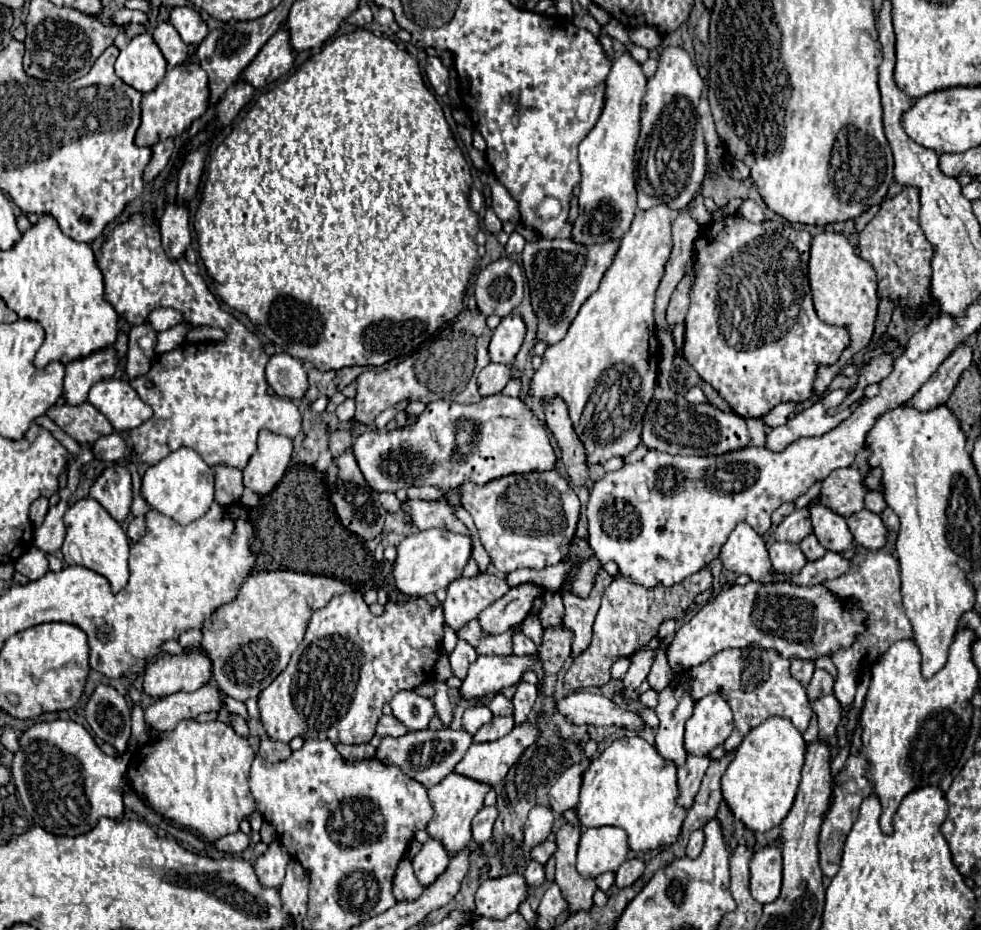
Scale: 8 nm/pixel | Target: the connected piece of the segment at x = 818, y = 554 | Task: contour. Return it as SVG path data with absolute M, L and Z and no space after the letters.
M814 534L806 536L806 538L800 542L800 548L802 548L806 560L810 560L810 562L812 562L812 560L818 560L818 558L822 558L822 556L826 554L826 548L820 546L820 542L816 540Z

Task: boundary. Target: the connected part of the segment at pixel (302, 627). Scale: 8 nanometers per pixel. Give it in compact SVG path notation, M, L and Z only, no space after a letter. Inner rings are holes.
M292 570L252 574L244 582L238 598L218 608L202 628L202 648L212 662L212 676L220 690L240 702L256 698L290 662L292 652L304 638L310 614L324 608L334 594L350 588L336 578Z

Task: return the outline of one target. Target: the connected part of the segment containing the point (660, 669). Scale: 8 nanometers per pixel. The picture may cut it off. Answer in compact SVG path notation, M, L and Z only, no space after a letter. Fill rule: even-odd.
M654 638L646 648L656 648L658 650L656 660L654 660L654 664L650 668L650 674L648 674L648 684L656 692L660 692L660 690L664 690L670 684L674 672L672 672L668 660L666 660L666 648L662 648L662 640L660 638Z

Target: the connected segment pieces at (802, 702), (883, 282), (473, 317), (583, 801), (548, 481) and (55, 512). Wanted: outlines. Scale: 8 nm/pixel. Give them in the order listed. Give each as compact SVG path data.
M756 648L752 650L724 650L710 658L706 664L700 664L698 668L688 668L688 684L690 684L690 694L692 700L698 702L702 696L708 694L722 694L722 698L730 704L732 714L734 714L734 730L726 738L726 752L736 750L744 736L760 726L764 720L770 716L782 716L788 718L800 732L806 732L810 718L812 718L812 708L806 696L806 688L790 676L790 660L780 658L776 652L762 650L758 654Z
M904 188L900 194L886 198L880 204L876 216L868 222L868 226L860 232L858 240L858 256L870 262L878 276L878 298L888 298L894 306L904 308L904 316L912 316L922 312L924 318L940 316L940 306L930 294L930 260L934 256L934 248L926 240L920 224L918 224L920 200L918 188Z
M462 310L452 324L452 334L442 340L434 340L426 350L416 352L404 362L390 368L372 368L356 378L356 420L370 426L372 420L386 408L396 406L402 400L420 400L430 404L434 400L454 400L460 404L474 404L482 400L478 394L476 378L480 370L490 362L488 344L492 330L486 326L486 316L478 310Z
M640 736L614 740L582 774L578 820L584 828L620 826L628 834L628 846L634 852L666 848L676 842L686 810L676 804L678 784L674 762L664 760L654 746Z
M556 470L510 474L490 484L460 484L462 506L472 514L480 544L490 556L498 572L510 574L518 568L536 568L558 564L576 534L580 518L580 502L568 480Z
M60 500L56 506L52 506L46 514L46 520L34 534L34 546L46 554L54 554L62 548L66 526L64 526L64 512L68 510L66 500Z

